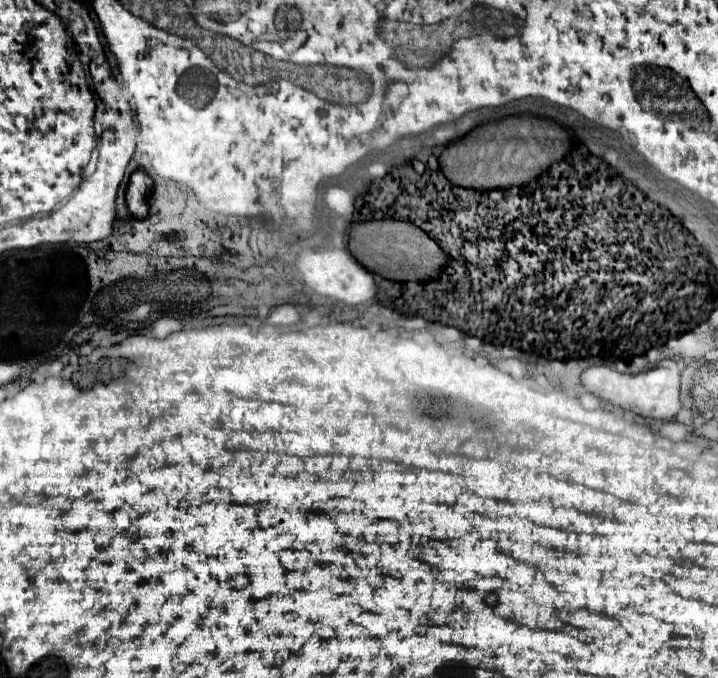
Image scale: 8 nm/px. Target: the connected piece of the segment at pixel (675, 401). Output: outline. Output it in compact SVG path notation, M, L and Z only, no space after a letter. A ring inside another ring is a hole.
M673 360L659 362L657 368L641 374L619 374L605 366L593 366L587 368L581 376L581 382L587 390L597 394L599 398L621 406L625 410L631 410L645 418L657 418L657 420L673 420L677 412L683 408L681 402L681 366Z

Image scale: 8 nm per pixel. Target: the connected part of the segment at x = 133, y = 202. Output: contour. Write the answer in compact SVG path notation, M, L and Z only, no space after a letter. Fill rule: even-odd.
M141 170L131 176L125 198L127 198L127 208L129 208L129 212L133 216L141 216L143 218L147 214L147 200L149 200L151 190L153 190L151 184L153 184L151 178L145 172L141 172Z

